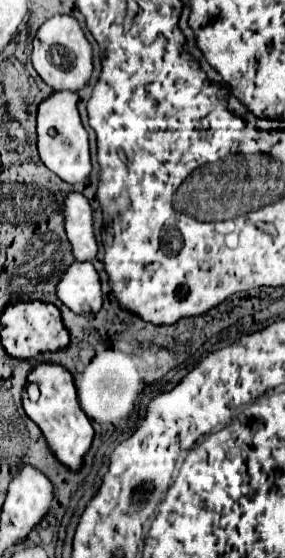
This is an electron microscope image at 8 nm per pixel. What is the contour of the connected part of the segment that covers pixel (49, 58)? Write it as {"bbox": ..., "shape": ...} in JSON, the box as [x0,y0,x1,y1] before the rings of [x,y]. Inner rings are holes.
{"bbox":[31,16,93,92],"shape":[[[53,16],[49,18],[35,34],[31,62],[37,74],[47,82],[53,90],[69,90],[77,92],[89,84],[93,74],[93,48],[85,38],[77,18],[73,16]]]}

